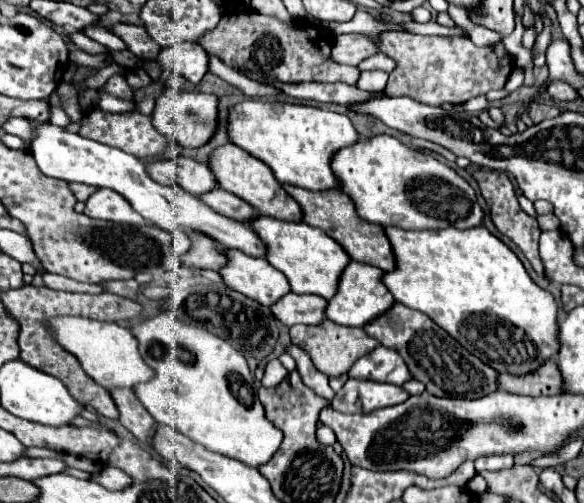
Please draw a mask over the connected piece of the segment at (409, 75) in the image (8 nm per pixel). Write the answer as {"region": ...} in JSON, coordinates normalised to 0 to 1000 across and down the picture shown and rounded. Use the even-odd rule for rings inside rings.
{"region":[[[654,64],[647,85],[620,68],[586,68],[574,76],[568,117],[584,127],[611,131],[640,105],[656,103],[682,123],[668,147],[661,183],[668,191],[702,191],[723,207],[795,207],[798,199],[832,187],[836,179],[856,179],[880,131],[880,115],[860,87],[839,95],[815,95],[805,76],[771,72],[723,72],[702,64]]]}

